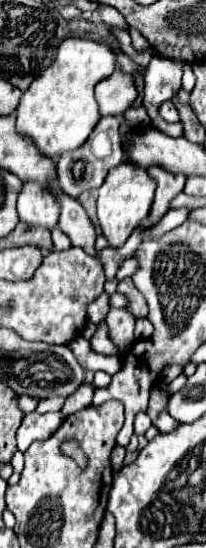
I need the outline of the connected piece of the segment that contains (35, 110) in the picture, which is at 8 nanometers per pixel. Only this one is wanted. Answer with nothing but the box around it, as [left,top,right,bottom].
[17,38,117,160]

